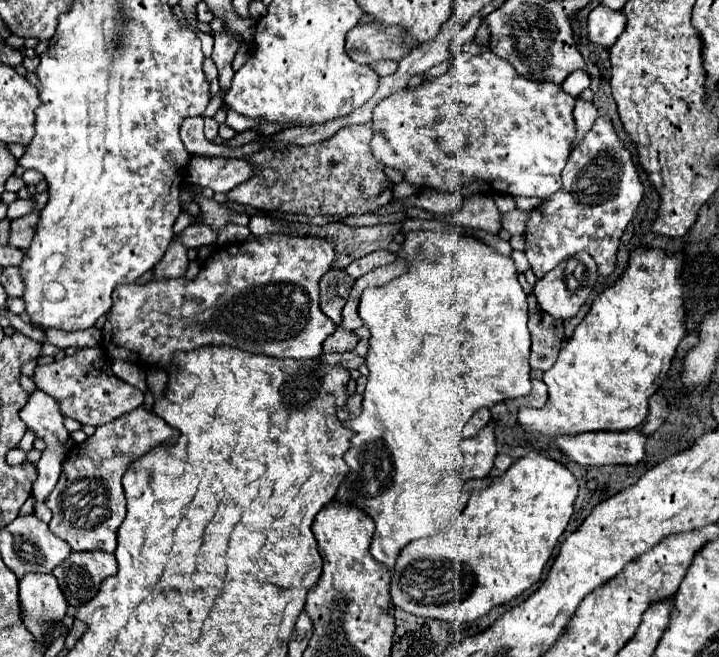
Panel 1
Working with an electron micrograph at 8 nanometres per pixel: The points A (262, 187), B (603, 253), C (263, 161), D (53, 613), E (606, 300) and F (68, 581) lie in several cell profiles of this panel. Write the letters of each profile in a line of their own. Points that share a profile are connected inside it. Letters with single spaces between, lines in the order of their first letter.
A C
B
D
E
F

